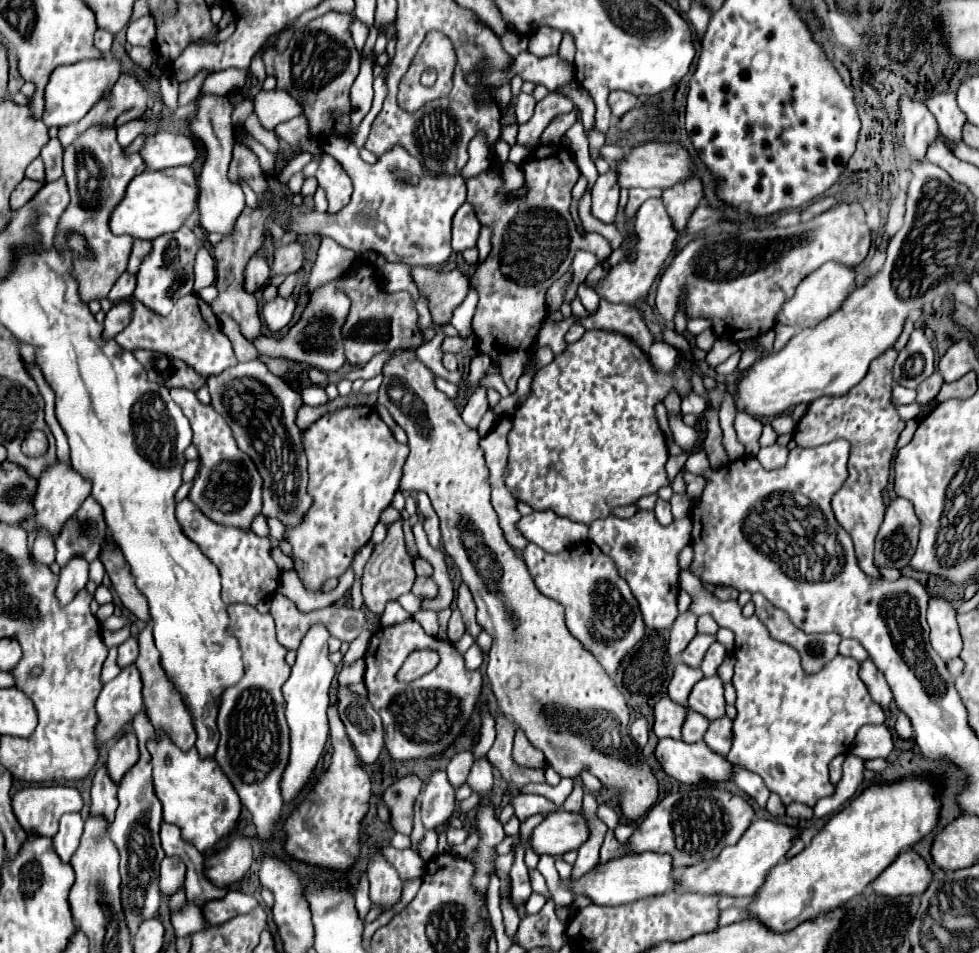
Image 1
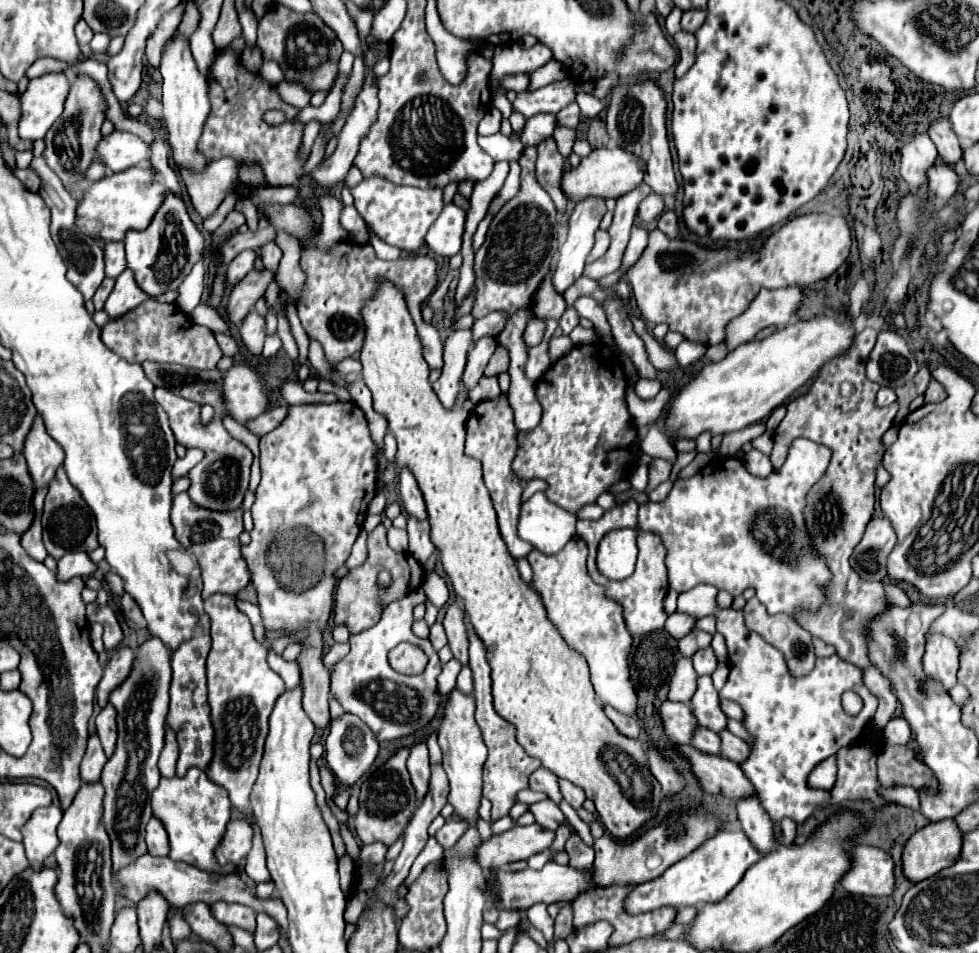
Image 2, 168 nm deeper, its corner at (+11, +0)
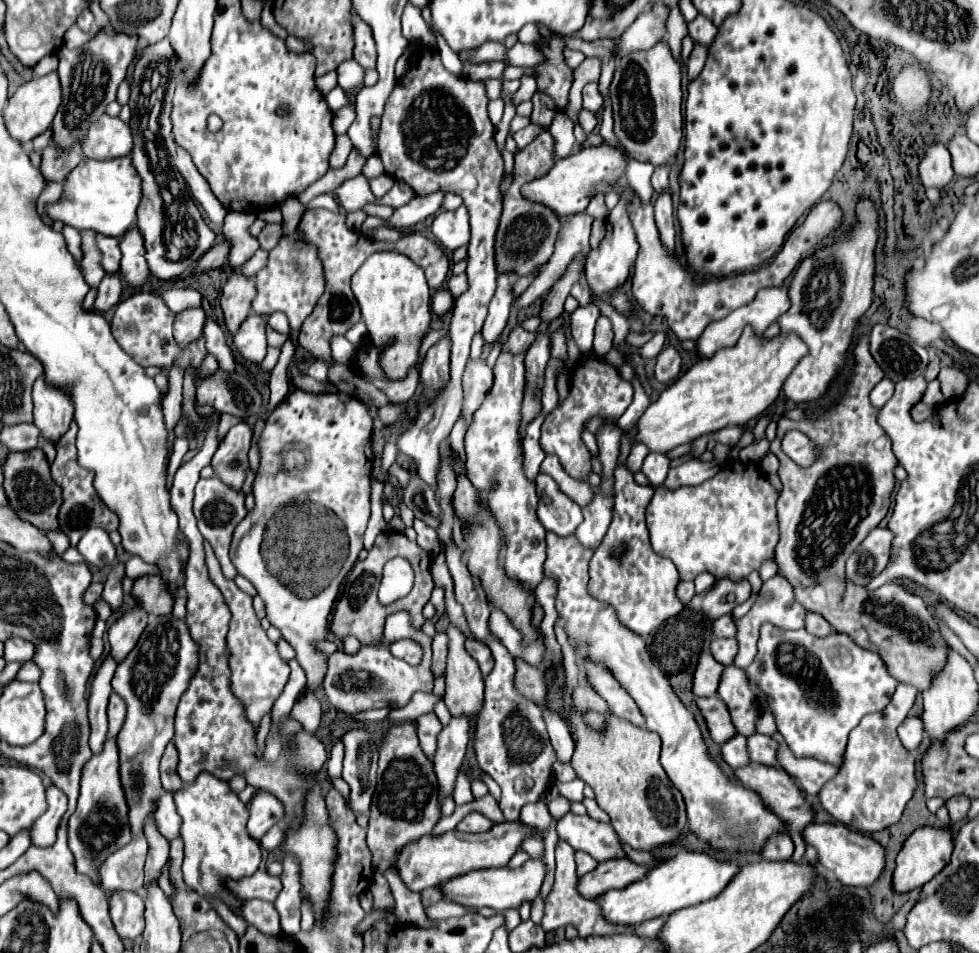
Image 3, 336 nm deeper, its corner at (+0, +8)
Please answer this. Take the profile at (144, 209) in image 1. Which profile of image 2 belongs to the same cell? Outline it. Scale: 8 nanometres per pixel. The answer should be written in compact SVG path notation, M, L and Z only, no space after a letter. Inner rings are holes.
M131 167L121 173L113 173L89 189L85 189L83 199L77 207L77 227L85 235L99 237L105 241L123 241L129 229L143 231L153 221L157 207L165 201L167 189L155 179L155 173L149 167Z

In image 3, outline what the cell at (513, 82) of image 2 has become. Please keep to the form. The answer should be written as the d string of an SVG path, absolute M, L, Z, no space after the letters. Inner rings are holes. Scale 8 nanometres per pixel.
M484 43L476 51L462 51L458 53L460 61L468 63L486 63L486 61L504 61L506 47L504 43Z

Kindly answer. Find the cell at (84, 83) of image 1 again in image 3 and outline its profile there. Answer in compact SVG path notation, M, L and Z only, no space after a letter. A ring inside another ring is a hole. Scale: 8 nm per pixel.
M48 73L44 77L36 77L24 85L18 87L18 91L8 99L8 105L4 109L4 119L6 119L6 127L8 133L12 135L12 139L16 139L18 143L26 143L32 141L36 135L40 135L42 131L46 131L52 125L52 119L58 111L60 105L60 81L56 73Z

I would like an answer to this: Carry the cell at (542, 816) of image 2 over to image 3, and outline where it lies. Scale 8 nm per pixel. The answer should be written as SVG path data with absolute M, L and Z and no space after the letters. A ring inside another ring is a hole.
M566 813L558 819L558 835L576 851L586 851L598 861L626 857L626 851L622 849L610 823L596 821L588 815L578 817L574 813Z

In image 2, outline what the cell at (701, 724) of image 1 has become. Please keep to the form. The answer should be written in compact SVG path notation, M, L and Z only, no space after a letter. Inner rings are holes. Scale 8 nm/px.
M697 727L693 731L693 747L703 751L703 753L711 753L711 755L719 755L719 739L715 731L709 731L705 727Z

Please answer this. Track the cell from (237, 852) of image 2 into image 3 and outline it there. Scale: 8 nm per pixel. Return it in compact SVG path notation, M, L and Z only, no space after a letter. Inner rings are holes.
M260 791L250 801L250 819L248 819L248 833L254 839L260 839L272 825L284 819L284 805L276 795L268 791Z

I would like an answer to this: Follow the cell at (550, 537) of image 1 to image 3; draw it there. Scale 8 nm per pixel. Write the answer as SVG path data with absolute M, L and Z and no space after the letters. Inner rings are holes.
M538 473L536 477L538 491L538 519L540 523L556 535L572 535L574 529L582 523L582 509L568 495L564 495L550 475Z

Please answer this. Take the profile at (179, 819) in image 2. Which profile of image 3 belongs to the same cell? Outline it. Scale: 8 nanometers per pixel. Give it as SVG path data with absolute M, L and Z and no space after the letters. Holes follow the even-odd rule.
M210 773L198 775L192 785L184 785L174 793L178 815L182 817L180 835L184 839L184 883L202 897L216 897L230 909L238 911L242 899L226 889L226 879L240 881L258 871L262 863L262 847L248 835L248 809L226 781L216 779Z

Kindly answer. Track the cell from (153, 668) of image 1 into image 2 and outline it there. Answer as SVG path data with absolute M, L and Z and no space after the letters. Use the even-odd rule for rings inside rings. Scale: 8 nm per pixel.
M165 731L165 747L161 751L159 757L159 769L163 777L173 777L175 775L175 763L177 763L177 755L179 755L179 747L177 747L177 735L173 735L173 731Z

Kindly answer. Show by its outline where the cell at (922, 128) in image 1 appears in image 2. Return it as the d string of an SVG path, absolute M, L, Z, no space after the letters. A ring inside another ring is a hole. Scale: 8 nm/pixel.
M915 133L901 149L901 177L911 189L927 183L925 171L935 163L937 149L927 133Z

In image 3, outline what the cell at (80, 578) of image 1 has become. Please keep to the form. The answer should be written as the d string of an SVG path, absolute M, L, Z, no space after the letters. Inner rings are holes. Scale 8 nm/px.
M90 527L76 545L84 559L96 567L112 567L116 561L116 549L102 527Z

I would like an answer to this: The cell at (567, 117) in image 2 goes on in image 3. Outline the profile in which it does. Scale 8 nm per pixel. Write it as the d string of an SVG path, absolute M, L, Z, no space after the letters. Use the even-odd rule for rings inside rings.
M598 81L586 83L582 93L584 93L584 107L596 113L596 111L602 107L602 103L604 103L604 97L602 97L602 93L600 93L600 89L598 89Z

